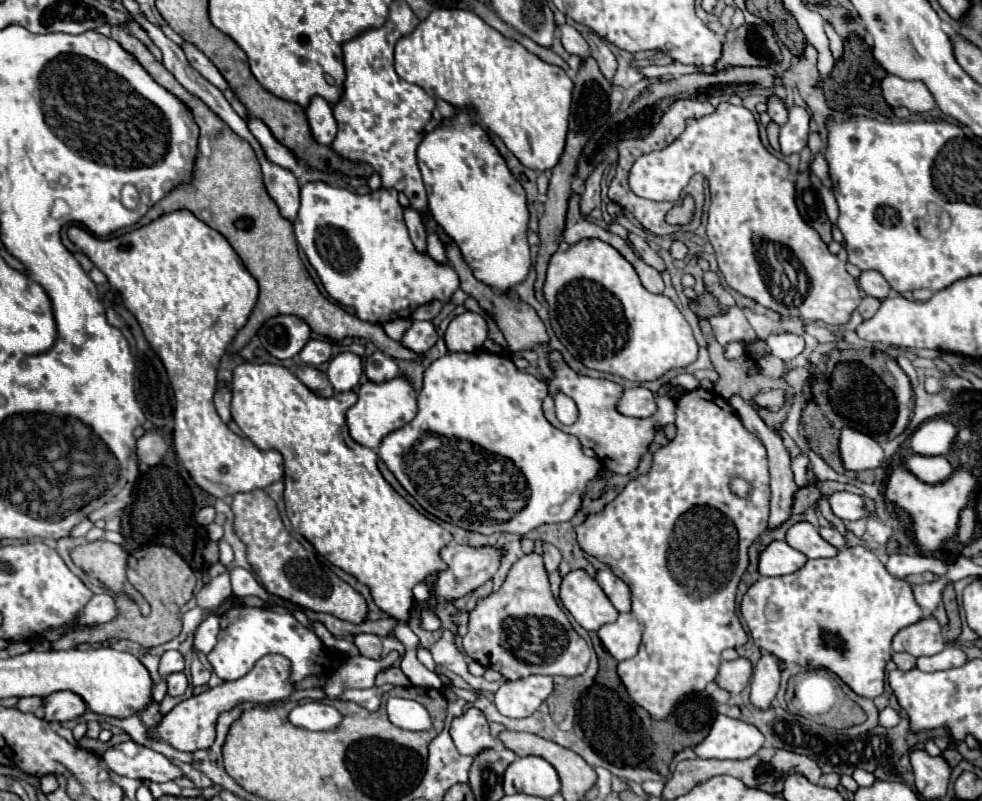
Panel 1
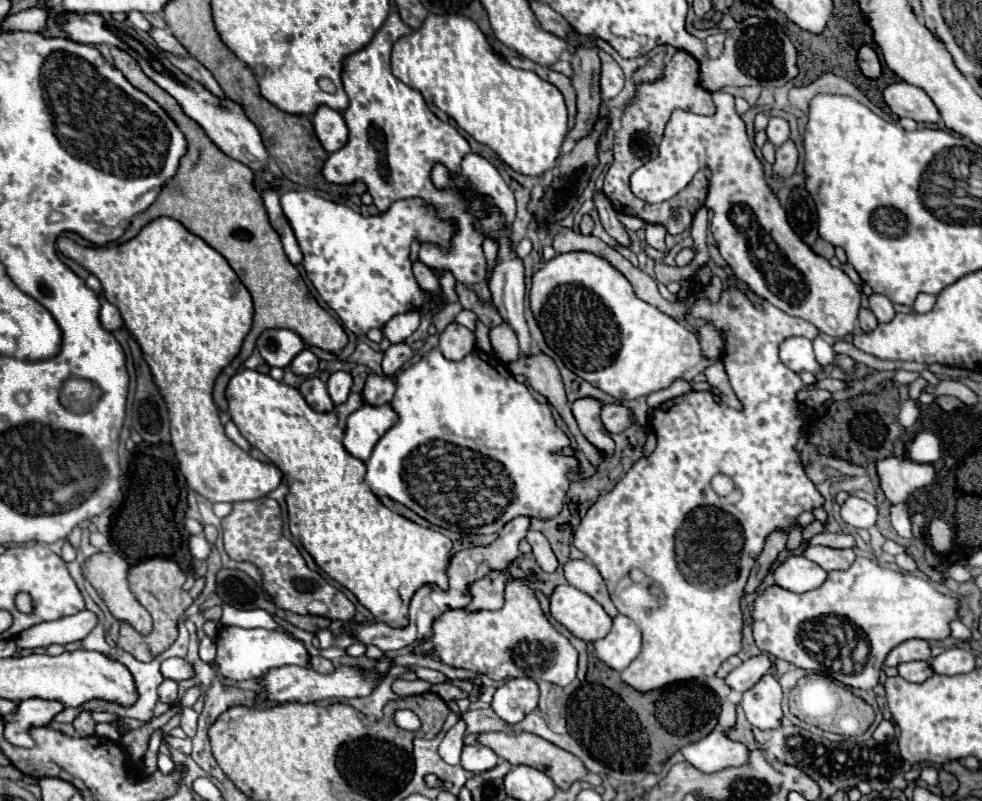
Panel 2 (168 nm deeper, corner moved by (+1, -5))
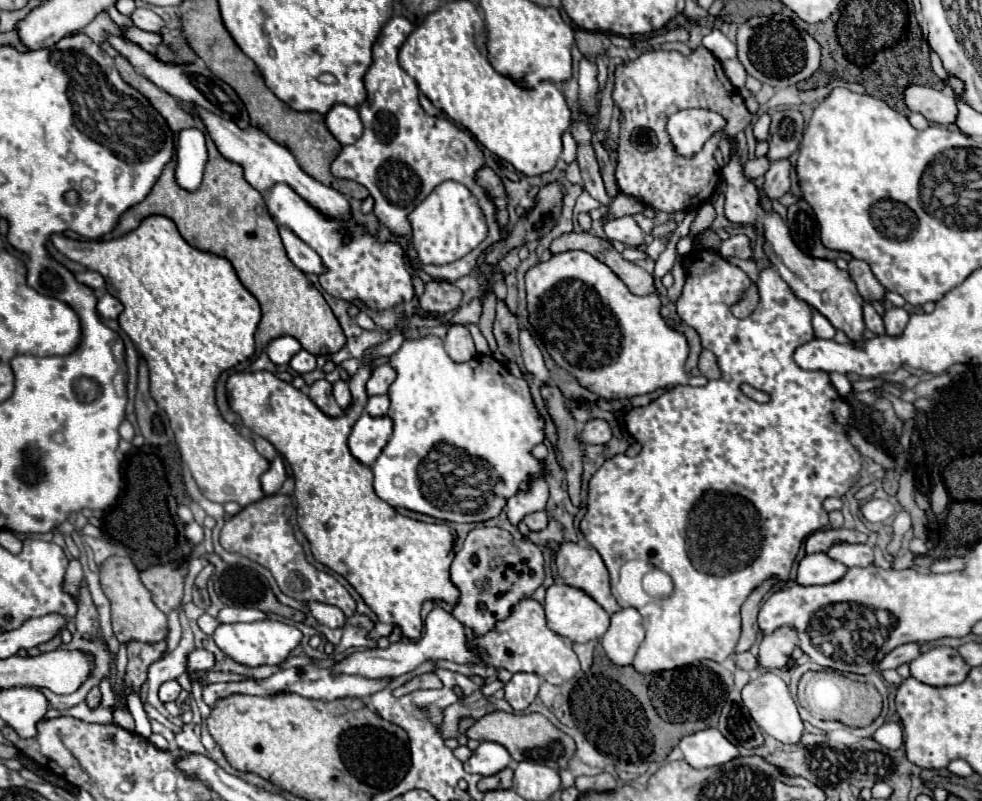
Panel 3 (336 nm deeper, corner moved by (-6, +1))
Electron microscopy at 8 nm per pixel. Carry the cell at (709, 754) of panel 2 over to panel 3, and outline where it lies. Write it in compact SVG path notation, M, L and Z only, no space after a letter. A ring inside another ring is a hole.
M709 728L709 730L695 732L691 736L685 736L679 742L679 748L683 750L685 760L693 768L721 766L739 756L737 746L731 744L717 728Z

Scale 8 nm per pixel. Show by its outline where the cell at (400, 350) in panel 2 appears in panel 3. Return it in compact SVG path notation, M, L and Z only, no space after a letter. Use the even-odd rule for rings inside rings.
M381 364L373 370L369 382L367 382L367 394L375 396L375 394L387 394L389 384L395 380L395 370L391 364Z

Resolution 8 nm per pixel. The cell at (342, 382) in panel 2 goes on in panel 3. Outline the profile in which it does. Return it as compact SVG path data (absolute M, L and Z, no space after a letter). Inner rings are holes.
M339 380L333 384L333 396L337 400L337 404L345 410L351 404L351 392L349 392L349 384L345 380Z

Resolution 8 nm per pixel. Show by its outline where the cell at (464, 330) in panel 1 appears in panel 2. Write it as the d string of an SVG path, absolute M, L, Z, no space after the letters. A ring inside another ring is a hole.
M454 322L446 326L446 330L440 334L438 348L448 360L462 360L476 348L474 342L476 342L474 334L468 328Z

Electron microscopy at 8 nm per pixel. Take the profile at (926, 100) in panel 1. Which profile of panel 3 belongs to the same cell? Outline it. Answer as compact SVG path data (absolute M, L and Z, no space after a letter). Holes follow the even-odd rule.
M911 84L903 92L903 100L911 112L923 114L929 122L951 124L957 118L957 104L951 92L929 86Z

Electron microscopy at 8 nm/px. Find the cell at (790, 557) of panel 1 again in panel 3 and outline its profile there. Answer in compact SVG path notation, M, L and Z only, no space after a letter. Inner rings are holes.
M807 554L799 562L797 570L797 584L801 586L811 586L811 584L831 584L843 578L847 572L845 564L839 564L837 560L831 560L827 554Z

